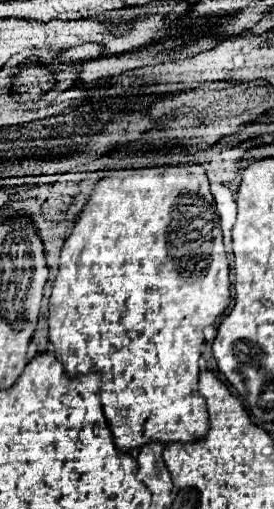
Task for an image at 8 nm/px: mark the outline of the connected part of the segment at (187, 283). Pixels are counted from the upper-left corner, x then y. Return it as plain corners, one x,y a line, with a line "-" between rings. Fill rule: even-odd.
175,165
175,167
153,167
153,169
123,169
113,171
115,177
103,179
95,185
93,195
75,223
69,239
63,245
59,259
59,273
53,283
51,299
49,299
49,341
53,343
53,353
61,359
65,373
71,375
87,375
101,373
103,377
103,413
109,421
109,429
113,433
113,441
117,449
125,453
135,453
135,449
147,445
149,441
159,441
163,445
169,443
189,443
197,441
197,437
205,437
209,431
205,399
197,395
197,377
199,377
199,357
201,345
205,341
203,329
215,325
217,317
225,313
231,303
229,293
229,265
223,247
223,235
219,225
219,215
215,209
213,195
209,191
209,181
201,165

